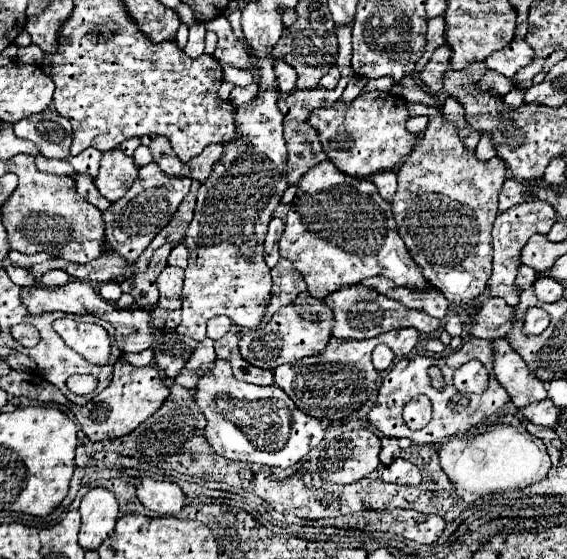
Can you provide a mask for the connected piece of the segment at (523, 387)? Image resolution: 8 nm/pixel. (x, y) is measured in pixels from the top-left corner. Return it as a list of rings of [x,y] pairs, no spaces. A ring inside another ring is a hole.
[[[505,338],[491,340],[493,344],[493,372],[497,382],[507,390],[511,402],[523,408],[547,398],[547,390],[535,374],[529,372],[525,360],[505,342]]]

